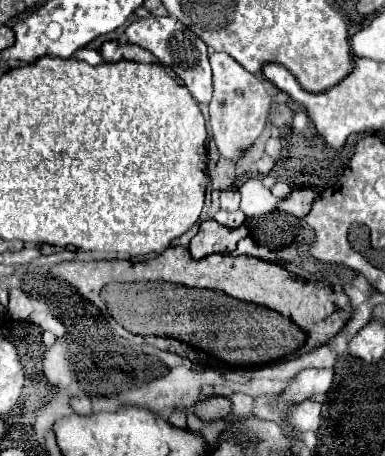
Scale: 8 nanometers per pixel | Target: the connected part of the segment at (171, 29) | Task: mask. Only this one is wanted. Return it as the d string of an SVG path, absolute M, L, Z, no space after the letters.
M172 16L140 18L138 22L132 22L126 28L126 36L132 44L138 44L140 48L150 50L164 66L170 66L184 80L184 86L190 90L190 94L198 102L210 102L212 70L210 70L210 62L208 62L208 54L206 54L206 44L196 34L192 34L188 28L184 28L184 24L180 24L180 20L176 20Z

